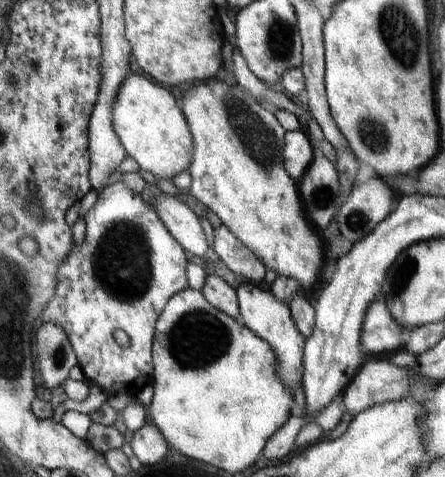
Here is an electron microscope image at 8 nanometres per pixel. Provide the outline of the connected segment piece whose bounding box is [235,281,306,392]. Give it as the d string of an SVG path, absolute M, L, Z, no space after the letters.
M243 282L235 290L239 302L239 311L246 325L255 335L266 341L274 350L277 358L277 373L281 381L294 392L303 377L303 350L305 336L297 329L292 320L291 310L271 290L259 289L254 283Z

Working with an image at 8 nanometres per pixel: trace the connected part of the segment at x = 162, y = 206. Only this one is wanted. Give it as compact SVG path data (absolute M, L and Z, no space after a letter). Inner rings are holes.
M165 194L155 199L157 215L182 248L194 256L204 256L208 252L209 242L201 227L200 217L178 196Z

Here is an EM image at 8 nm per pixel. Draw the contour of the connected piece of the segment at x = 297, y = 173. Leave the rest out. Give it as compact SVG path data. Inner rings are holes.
M300 128L297 131L285 131L285 147L282 154L283 165L289 177L298 184L314 158L310 137Z

